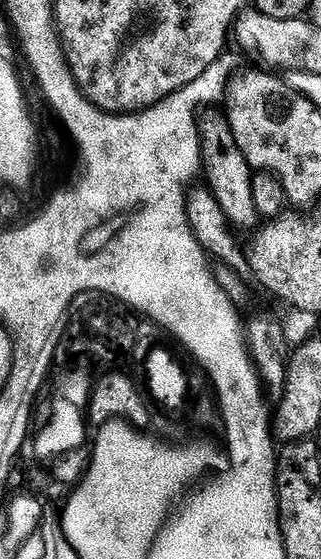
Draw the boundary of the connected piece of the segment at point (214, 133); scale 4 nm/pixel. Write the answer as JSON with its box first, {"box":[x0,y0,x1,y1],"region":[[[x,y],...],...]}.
{"box":[200,114,260,228],"region":[[[225,114],[206,115],[200,119],[202,136],[202,166],[204,179],[208,182],[208,190],[214,195],[220,208],[224,211],[231,228],[259,226],[260,220],[256,213],[256,201],[252,201],[252,181],[254,175],[250,170],[244,153],[240,153],[240,145],[236,145],[236,137],[230,128],[229,118]]]}

